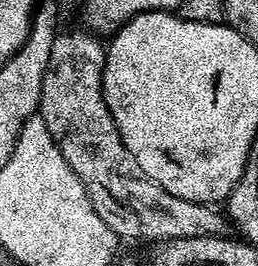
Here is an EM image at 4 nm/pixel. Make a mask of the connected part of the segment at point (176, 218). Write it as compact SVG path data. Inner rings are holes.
M62 29L51 44L51 60L47 60L47 68L43 76L39 116L47 124L47 132L51 132L59 152L63 152L63 160L71 164L71 172L75 172L83 188L87 188L91 208L99 212L99 220L103 220L107 228L114 230L118 239L138 238L141 242L153 242L152 244L228 235L231 223L224 209L207 202L183 200L179 196L171 196L167 188L155 184L155 180L148 178L143 168L139 168L137 161L129 155L127 148L121 142L119 128L115 128L115 120L103 96L101 81L105 67L106 47L98 35L81 30Z

